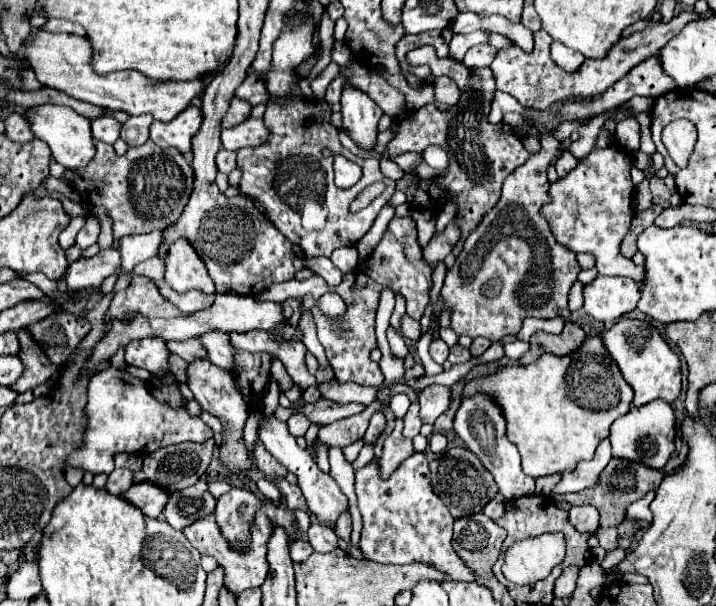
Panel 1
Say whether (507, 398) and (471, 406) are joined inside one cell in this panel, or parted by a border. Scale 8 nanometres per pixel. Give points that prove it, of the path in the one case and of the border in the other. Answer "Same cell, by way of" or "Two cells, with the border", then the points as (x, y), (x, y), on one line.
Two cells, with the border (463, 397), (475, 395), (475, 392), (491, 395), (505, 413), (507, 421), (506, 435), (511, 442), (514, 442), (519, 452)

